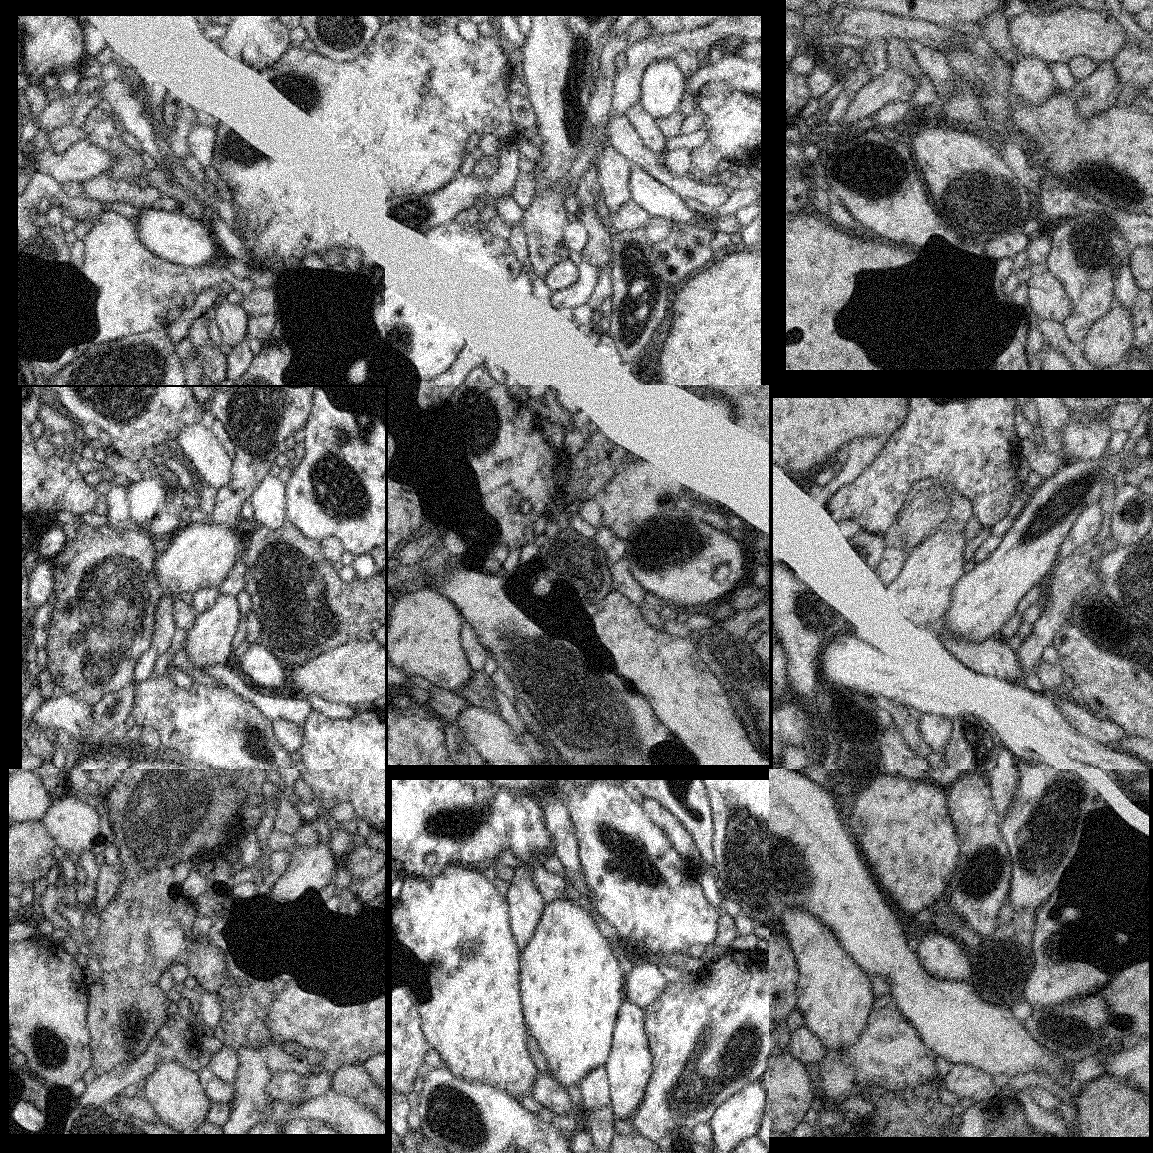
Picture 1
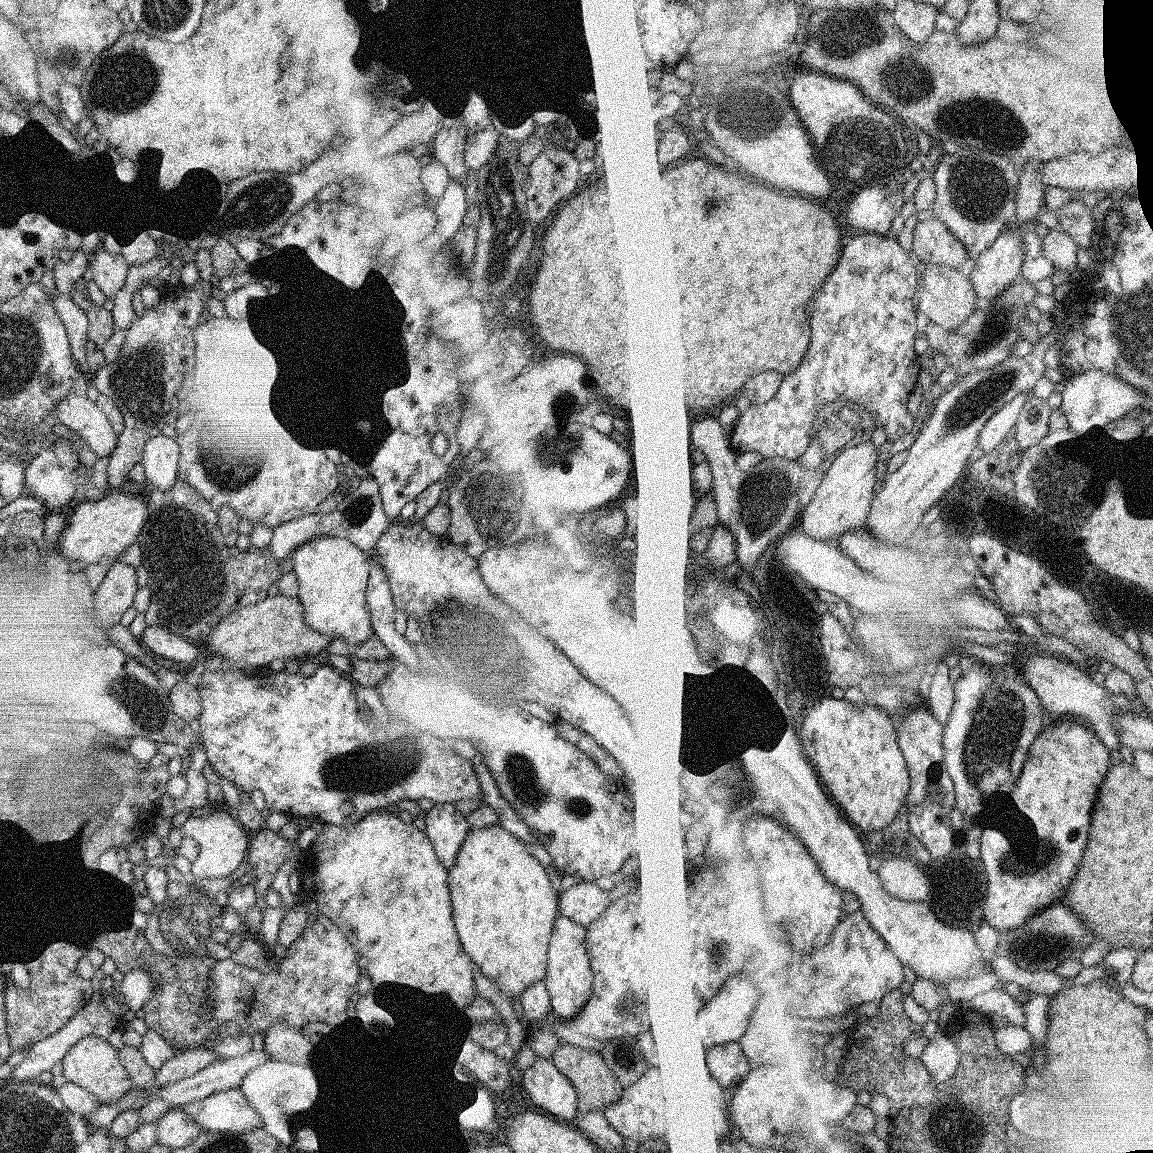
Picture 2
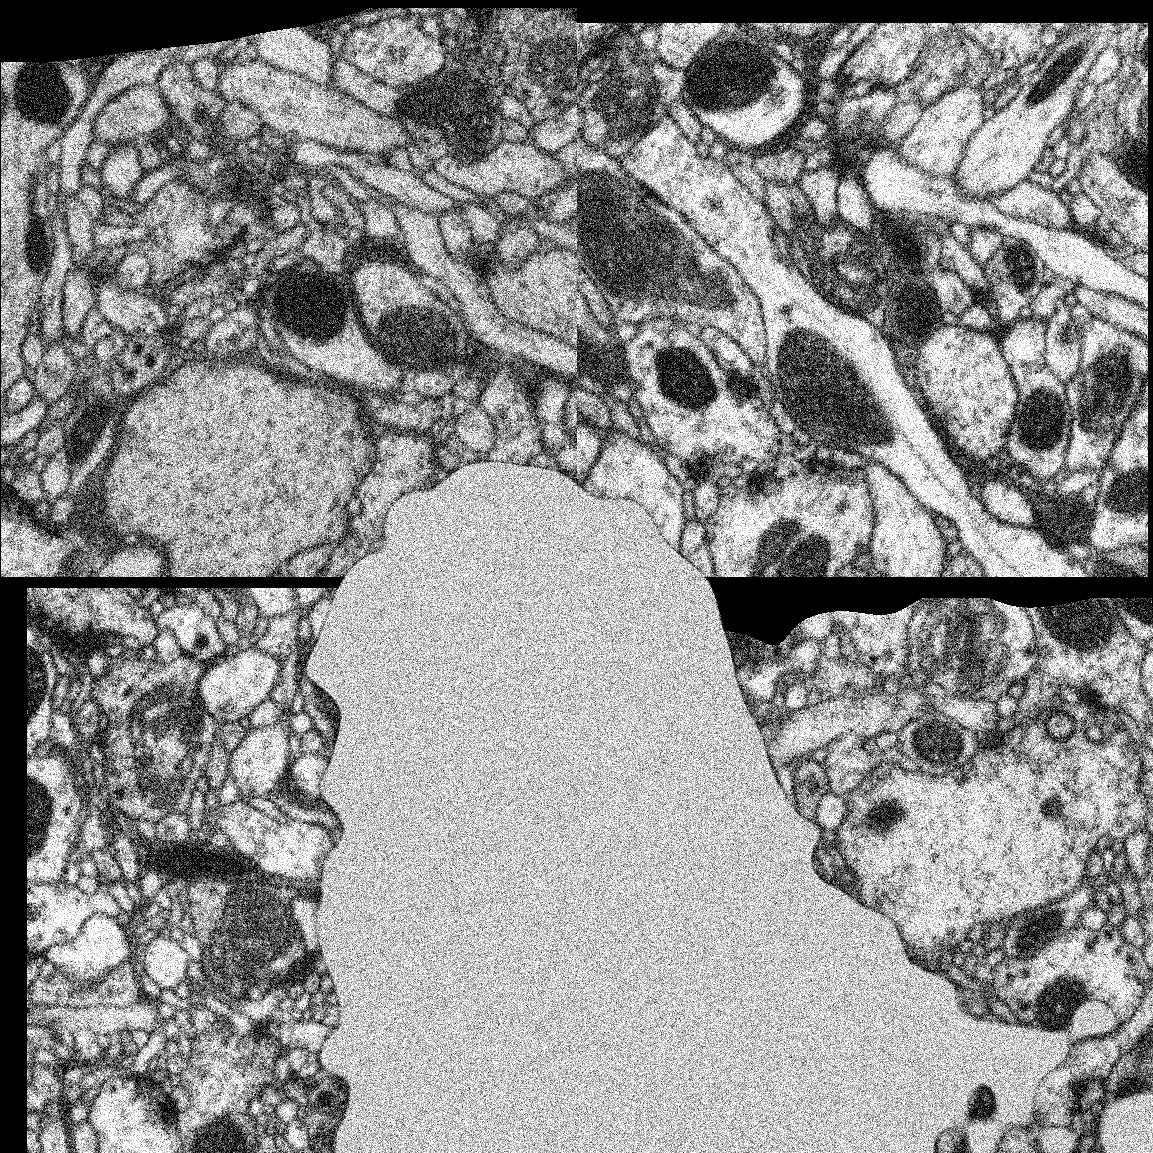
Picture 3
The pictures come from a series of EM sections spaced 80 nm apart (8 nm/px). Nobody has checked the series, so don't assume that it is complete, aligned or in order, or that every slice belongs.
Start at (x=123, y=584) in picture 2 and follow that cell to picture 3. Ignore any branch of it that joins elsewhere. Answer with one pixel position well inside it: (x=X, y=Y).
(x=257, y=765)

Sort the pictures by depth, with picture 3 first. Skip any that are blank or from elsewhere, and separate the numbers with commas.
3, 1, 2

